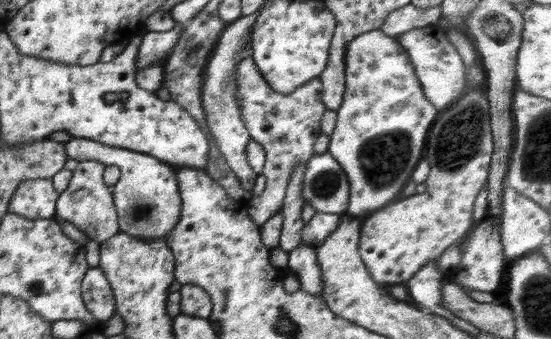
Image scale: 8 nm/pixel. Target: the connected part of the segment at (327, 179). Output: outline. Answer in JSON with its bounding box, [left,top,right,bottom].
[302,153,350,214]

